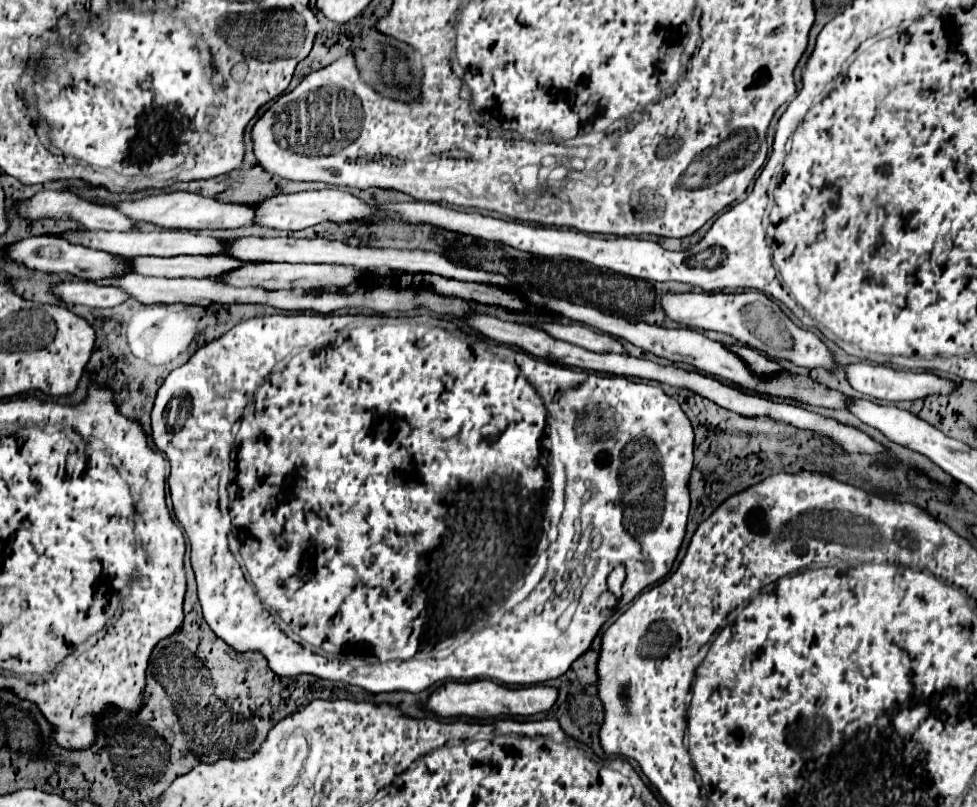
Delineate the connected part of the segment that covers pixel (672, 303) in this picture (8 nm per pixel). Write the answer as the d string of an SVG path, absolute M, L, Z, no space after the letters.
M750 290L738 294L664 294L662 308L680 326L722 332L750 348L756 348L758 352L764 352L768 358L788 360L808 370L824 368L828 372L836 372L836 360L832 350L814 332L796 326L766 294Z

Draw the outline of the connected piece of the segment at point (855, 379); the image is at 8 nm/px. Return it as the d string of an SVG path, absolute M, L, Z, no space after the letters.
M870 362L866 364L850 364L844 366L846 374L848 374L848 382L852 384L854 390L862 392L864 396L870 398L878 398L878 400L886 400L886 402L898 402L898 400L918 400L918 398L926 398L930 394L952 394L956 392L958 384L950 378L940 378L932 372L904 372L904 370L894 370L890 366L870 366Z

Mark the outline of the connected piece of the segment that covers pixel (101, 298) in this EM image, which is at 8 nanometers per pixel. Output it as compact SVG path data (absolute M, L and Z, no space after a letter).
M82 280L56 284L52 288L52 294L68 306L84 304L90 308L112 308L122 304L128 298L128 294L122 292L120 288L96 286L92 282L82 282Z

